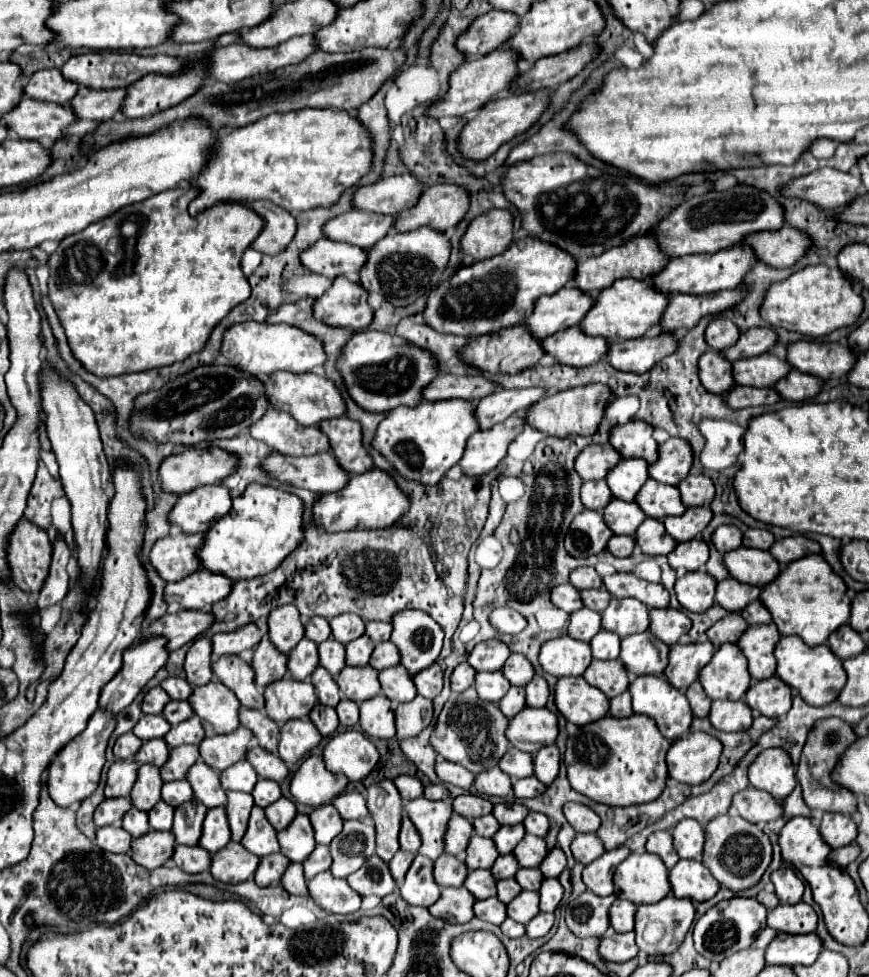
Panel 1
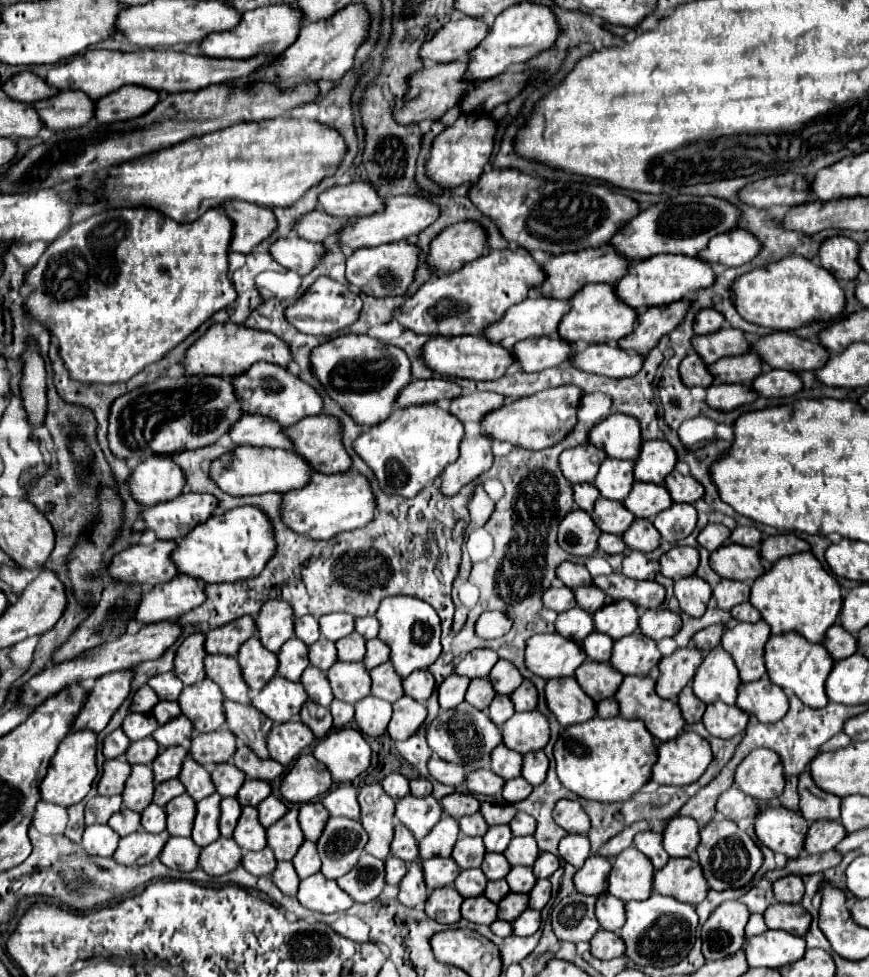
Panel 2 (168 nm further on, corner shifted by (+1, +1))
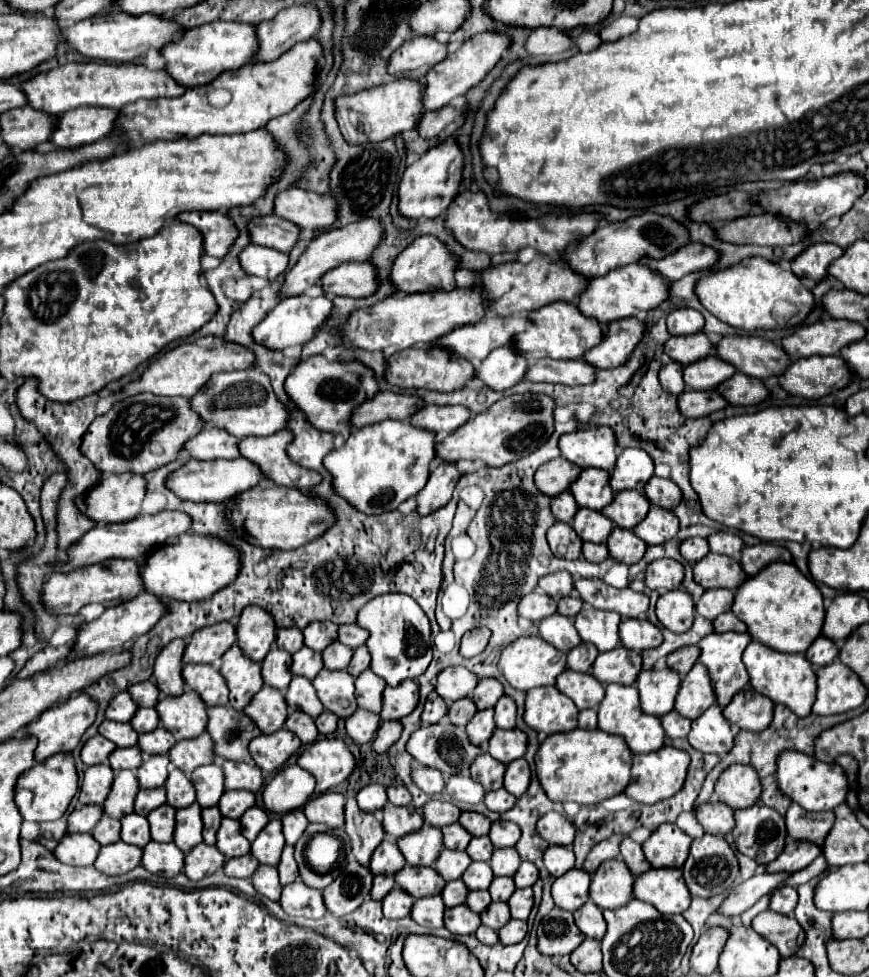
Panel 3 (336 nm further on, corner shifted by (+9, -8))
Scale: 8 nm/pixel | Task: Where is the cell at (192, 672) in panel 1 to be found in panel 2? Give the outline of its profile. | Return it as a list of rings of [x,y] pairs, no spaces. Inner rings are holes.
[[[195,632],[187,636],[181,646],[175,652],[175,674],[183,684],[199,684],[205,678],[203,670],[203,658],[207,656],[205,652],[205,636],[201,632]]]

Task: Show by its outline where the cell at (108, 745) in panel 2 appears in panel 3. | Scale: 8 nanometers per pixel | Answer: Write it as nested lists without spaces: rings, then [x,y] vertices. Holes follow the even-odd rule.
[[[95,735],[93,739],[89,739],[81,751],[81,761],[89,767],[89,765],[101,765],[101,763],[109,763],[109,755],[113,753],[113,743],[109,743],[109,739],[105,739],[103,735]]]

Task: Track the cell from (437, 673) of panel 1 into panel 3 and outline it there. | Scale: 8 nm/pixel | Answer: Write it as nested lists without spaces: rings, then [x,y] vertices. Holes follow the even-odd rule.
[[[413,679],[401,681],[397,687],[387,687],[383,691],[383,711],[381,719],[403,719],[419,703],[419,685]]]

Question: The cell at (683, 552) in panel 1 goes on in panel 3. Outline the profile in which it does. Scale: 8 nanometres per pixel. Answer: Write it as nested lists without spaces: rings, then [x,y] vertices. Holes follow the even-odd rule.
[[[657,559],[649,563],[645,571],[645,583],[649,589],[679,589],[683,571],[683,565],[675,559]]]

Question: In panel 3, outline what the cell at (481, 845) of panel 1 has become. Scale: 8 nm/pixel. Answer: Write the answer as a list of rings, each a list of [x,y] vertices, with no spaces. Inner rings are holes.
[[[443,849],[437,863],[435,863],[435,871],[445,879],[445,881],[453,881],[453,879],[459,879],[465,869],[469,867],[471,859],[465,851],[449,851],[449,849]]]

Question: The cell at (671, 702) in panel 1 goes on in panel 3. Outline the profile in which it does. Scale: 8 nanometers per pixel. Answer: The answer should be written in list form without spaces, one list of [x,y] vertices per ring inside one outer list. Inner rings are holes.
[[[607,685],[605,699],[599,705],[599,729],[613,735],[623,735],[633,753],[653,753],[665,745],[665,731],[659,717],[647,715],[639,705],[639,691],[635,685]]]

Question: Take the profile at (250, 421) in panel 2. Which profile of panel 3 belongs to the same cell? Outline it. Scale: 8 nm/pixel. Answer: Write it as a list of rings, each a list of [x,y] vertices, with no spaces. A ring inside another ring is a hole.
[[[207,427],[197,439],[187,441],[185,449],[193,459],[237,459],[237,437],[219,427]]]

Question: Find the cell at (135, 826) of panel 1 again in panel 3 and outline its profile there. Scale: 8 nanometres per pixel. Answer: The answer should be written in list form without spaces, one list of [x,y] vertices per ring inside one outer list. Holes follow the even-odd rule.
[[[103,815],[97,827],[93,829],[93,837],[101,845],[111,845],[121,839],[121,823],[117,819],[109,819],[109,815]]]

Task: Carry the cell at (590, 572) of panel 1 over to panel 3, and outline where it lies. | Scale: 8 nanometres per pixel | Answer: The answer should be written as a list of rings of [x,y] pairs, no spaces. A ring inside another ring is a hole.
[[[557,571],[539,579],[535,589],[537,593],[551,595],[553,599],[561,599],[573,593],[573,577],[567,571]]]

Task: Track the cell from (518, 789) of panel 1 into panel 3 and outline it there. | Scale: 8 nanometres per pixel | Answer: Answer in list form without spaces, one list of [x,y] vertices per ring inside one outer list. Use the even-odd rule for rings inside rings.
[[[497,789],[497,791],[489,791],[485,795],[485,805],[489,811],[495,811],[495,813],[505,813],[509,811],[509,807],[513,807],[513,803],[517,803],[517,797],[511,795],[509,791],[503,789]]]

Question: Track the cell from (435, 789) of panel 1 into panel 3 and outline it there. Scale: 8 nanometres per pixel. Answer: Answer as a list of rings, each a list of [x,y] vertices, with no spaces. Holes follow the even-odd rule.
[[[389,787],[387,797],[389,797],[389,803],[393,805],[409,805],[413,799],[405,787]]]

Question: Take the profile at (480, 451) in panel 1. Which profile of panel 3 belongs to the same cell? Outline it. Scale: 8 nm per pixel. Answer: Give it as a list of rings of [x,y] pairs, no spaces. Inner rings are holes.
[[[437,463],[429,475],[427,485],[417,493],[417,511],[421,515],[429,515],[445,507],[461,477],[463,473],[455,467],[455,463]]]

